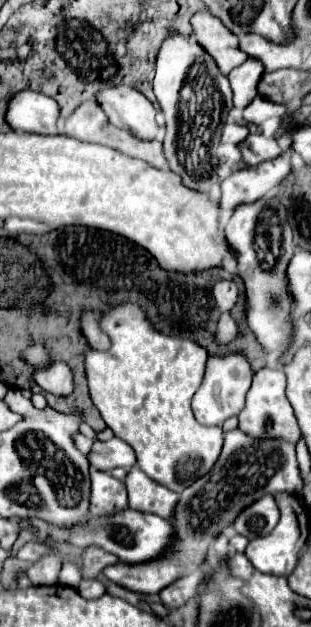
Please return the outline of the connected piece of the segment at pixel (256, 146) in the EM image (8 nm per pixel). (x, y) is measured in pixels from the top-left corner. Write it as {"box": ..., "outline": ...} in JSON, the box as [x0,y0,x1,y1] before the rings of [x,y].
{"box":[244,134,280,160],"outline":[[[248,134],[244,144],[258,156],[258,160],[270,160],[280,156],[280,144],[274,138],[264,138],[262,134]]]}

